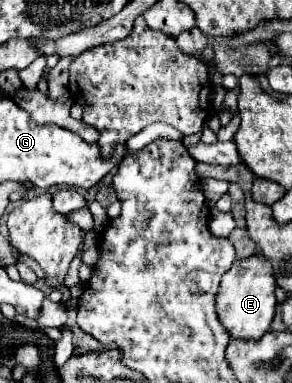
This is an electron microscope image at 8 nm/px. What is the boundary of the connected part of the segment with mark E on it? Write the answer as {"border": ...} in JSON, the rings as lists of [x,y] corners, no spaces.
{"border":[[[257,254],[245,260],[235,260],[231,270],[221,278],[219,292],[215,296],[215,310],[221,324],[229,330],[231,338],[239,340],[259,340],[265,332],[269,332],[273,314],[275,314],[275,278],[271,262]]]}

